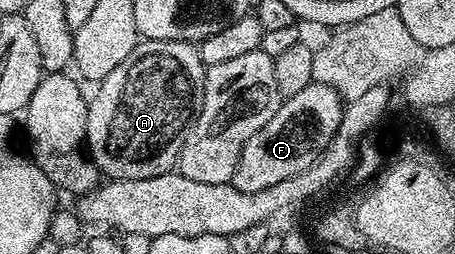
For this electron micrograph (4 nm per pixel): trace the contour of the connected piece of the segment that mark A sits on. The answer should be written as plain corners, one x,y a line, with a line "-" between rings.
141,40
131,56
127,56
127,60
123,60
123,64
119,64
111,76
100,82
96,87
97,95
90,97
87,102
89,114
83,123
83,134
93,165
106,179
157,178
176,167
177,157
185,143
185,133
201,111
206,69
205,63
201,61
200,49
194,43

